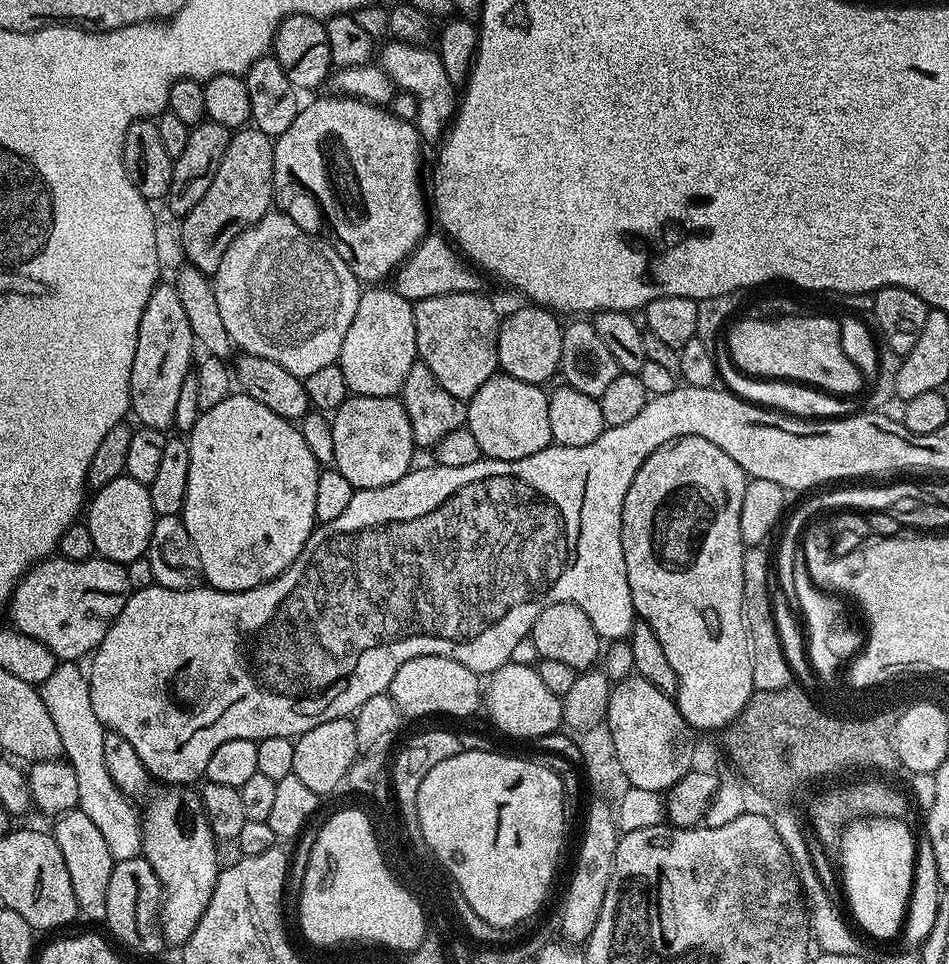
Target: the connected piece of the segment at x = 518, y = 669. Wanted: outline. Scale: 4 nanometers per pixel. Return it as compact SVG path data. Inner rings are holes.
M504 664L486 680L486 712L492 724L508 736L536 742L541 736L559 733L562 728L561 697L550 694L533 665Z

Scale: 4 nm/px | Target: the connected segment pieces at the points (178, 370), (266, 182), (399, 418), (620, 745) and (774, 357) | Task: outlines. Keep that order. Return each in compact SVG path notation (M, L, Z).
M157 283L146 302L142 322L138 322L138 346L134 346L134 366L130 366L128 398L131 415L136 415L143 427L168 430L174 425L174 410L178 406L182 382L186 382L194 368L192 351L198 338L191 332L175 283L164 283Z
M254 126L233 131L230 146L218 162L218 174L210 182L210 190L202 194L198 206L181 219L184 258L205 274L215 274L222 254L230 250L230 242L238 238L251 224L257 224L273 207L274 154L273 137L262 134Z
M349 395L342 406L331 417L331 425L334 436L334 467L350 482L353 489L361 488L381 488L390 482L398 482L413 467L412 452L416 448L416 443L412 437L410 428L410 418L404 409L404 403L396 396L383 396L374 398L373 396L353 396Z
M633 674L613 687L606 727L613 738L616 758L620 763L619 768L624 771L624 778L628 780L631 787L664 794L668 789L673 788L686 773L693 771L692 736L694 736L694 729L688 725L686 718L682 718L675 699L662 694L662 690L658 690L656 686L650 686L646 678Z
M806 314L778 320L740 319L727 329L726 340L728 336L728 352L741 373L749 372L759 378L802 378L834 394L854 394L865 387L865 376L842 350L839 319Z

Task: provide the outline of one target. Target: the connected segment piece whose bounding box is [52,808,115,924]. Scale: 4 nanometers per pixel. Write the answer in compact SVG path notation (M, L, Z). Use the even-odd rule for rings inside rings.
M79 808L65 812L53 824L52 835L66 860L77 909L82 916L85 915L97 924L101 923L106 916L107 887L110 886L110 875L113 874L115 864L110 848L106 845L106 838Z

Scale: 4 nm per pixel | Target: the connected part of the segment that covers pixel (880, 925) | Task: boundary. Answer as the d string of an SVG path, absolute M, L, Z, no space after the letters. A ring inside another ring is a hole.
M865 816L863 820L853 820L844 829L838 840L838 843L840 843L840 872L844 875L844 892L848 895L848 904L852 907L852 916L876 940L888 940L891 936L894 936L894 938L899 937L901 928L904 927L904 916L908 906L908 896L911 894L912 872L915 870L917 848L917 841L915 839L912 840L912 832L904 823L903 819L891 816Z

